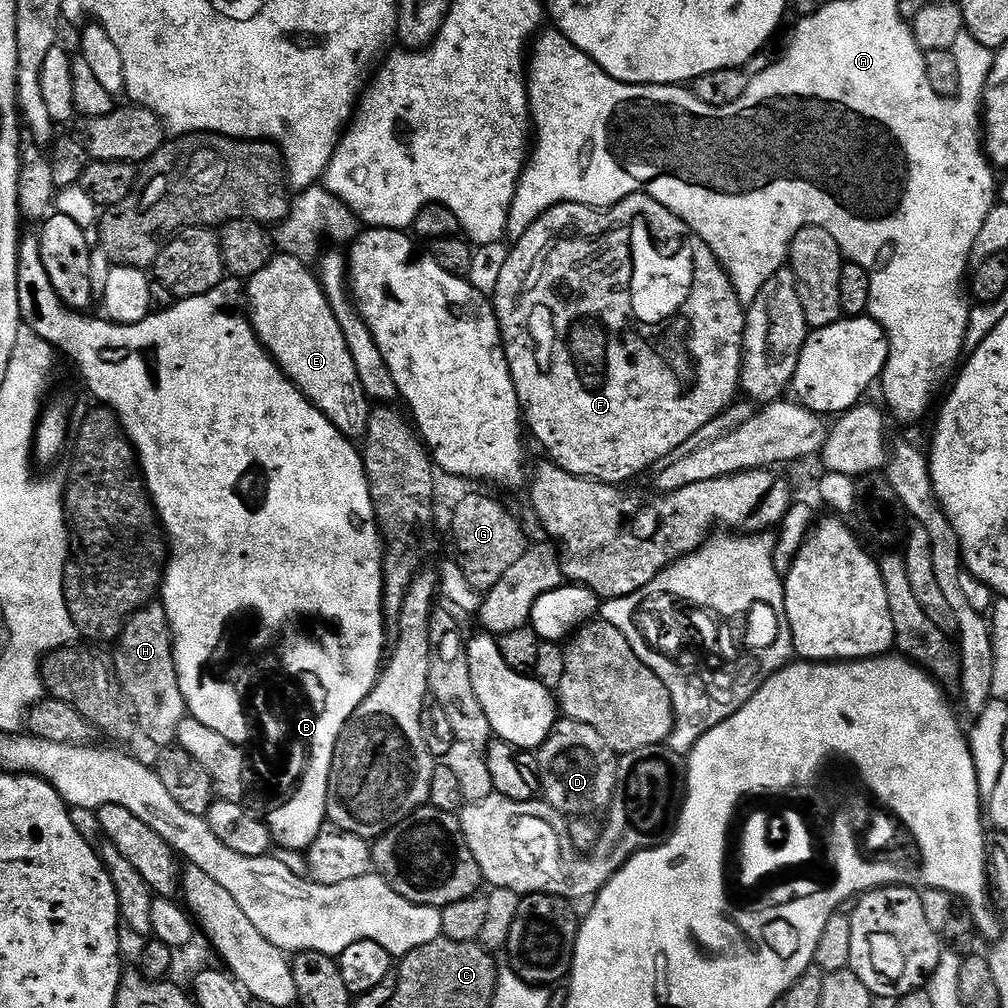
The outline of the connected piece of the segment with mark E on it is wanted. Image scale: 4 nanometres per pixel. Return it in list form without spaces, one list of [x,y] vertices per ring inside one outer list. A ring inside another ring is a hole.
[[[273,255],[270,263],[258,274],[246,280],[246,312],[256,331],[256,337],[268,350],[268,355],[288,375],[296,389],[317,408],[338,431],[349,438],[366,437],[370,401],[358,382],[358,370],[354,370],[354,358],[350,358],[350,346],[346,346],[346,334],[338,326],[338,318],[328,305],[328,299],[317,273],[297,256]]]

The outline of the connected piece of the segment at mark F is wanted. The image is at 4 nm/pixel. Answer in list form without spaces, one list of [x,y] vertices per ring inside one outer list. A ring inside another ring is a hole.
[[[643,192],[628,196],[622,202],[603,210],[585,204],[560,204],[542,214],[515,244],[516,249],[514,246],[509,251],[498,280],[494,307],[500,323],[500,339],[520,399],[523,419],[531,435],[533,432],[537,442],[548,451],[547,459],[551,463],[575,476],[620,486],[625,482],[632,482],[639,472],[652,467],[655,469],[661,462],[667,461],[673,453],[685,447],[683,444],[695,432],[702,431],[711,420],[716,420],[719,416],[721,419],[732,407],[740,392],[740,367],[744,365],[746,308],[741,304],[736,287],[730,282],[726,270],[718,262],[710,246],[706,246],[706,242],[702,242],[702,238],[698,238],[698,234],[694,234],[694,230],[686,226],[682,218],[678,218],[670,210],[666,210],[666,206]]]

